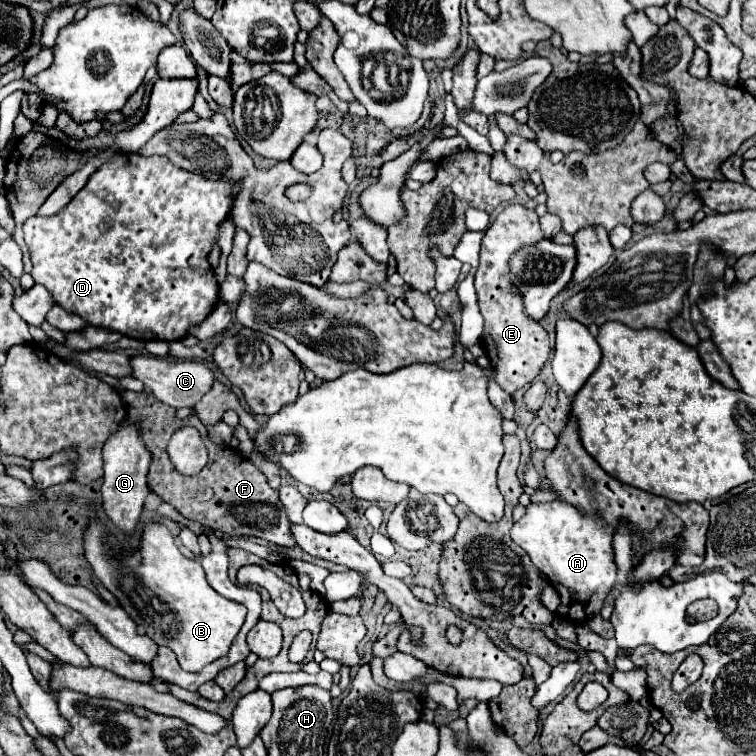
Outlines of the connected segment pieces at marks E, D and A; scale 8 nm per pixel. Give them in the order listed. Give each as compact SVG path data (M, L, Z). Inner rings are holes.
M506 207L504 215L498 215L494 223L488 227L482 239L480 249L480 265L476 271L476 293L478 293L478 305L480 313L486 321L482 345L486 349L486 355L492 361L492 367L496 369L496 383L506 393L516 393L518 389L530 385L540 369L544 367L550 343L548 343L548 331L534 319L526 317L522 295L518 293L518 287L510 281L510 257L514 251L522 249L522 245L534 245L544 237L540 231L540 217L534 209L528 207Z
M116 153L108 163L104 163L86 183L86 187L56 215L52 217L30 217L24 223L24 239L30 247L30 255L32 255L32 277L36 283L44 285L52 299L64 307L70 313L80 315L84 321L88 321L94 327L102 327L102 329L112 329L118 331L126 337L134 337L134 339L142 339L142 341L154 341L154 339L162 339L162 341L182 341L182 337L188 335L192 325L202 323L212 309L218 303L218 281L216 275L208 263L208 253L212 249L212 245L216 243L216 235L218 235L218 227L220 223L230 215L232 209L232 181L222 181L222 179L208 179L204 175L196 175L196 173L186 173L184 169L176 167L174 163L170 163L166 157L160 155L152 155L152 157L142 157L138 153Z
M560 499L550 503L532 503L526 507L524 517L514 523L510 537L530 555L532 563L554 585L562 599L558 615L570 623L584 623L589 617L600 613L606 597L618 585L618 565L612 547L614 533L600 513L584 515L574 505ZM566 595L570 597L568 611Z

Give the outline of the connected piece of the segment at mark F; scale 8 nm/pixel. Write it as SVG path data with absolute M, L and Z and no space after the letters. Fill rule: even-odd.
M124 391L122 393L122 403L128 405L128 417L142 421L142 437L146 447L152 451L154 459L150 465L150 473L148 473L148 487L166 503L170 503L176 511L180 511L186 519L198 521L204 527L210 527L212 531L226 535L226 537L260 537L266 539L274 545L280 547L294 547L296 541L290 535L290 521L286 517L286 511L282 509L282 503L278 499L278 491L274 491L268 481L266 475L262 471L258 471L246 457L240 455L240 451L232 449L230 445L218 445L214 441L210 441L210 435L206 431L206 427L202 425L202 421L198 417L186 417L186 419L178 419L176 411L170 411L170 417L164 425L156 425L156 405L160 405L160 401L150 395L150 393L134 393L134 391ZM184 425L192 425L200 431L208 453L210 453L210 461L208 465L194 477L184 477L180 475L166 453L166 443L172 437L172 433Z

